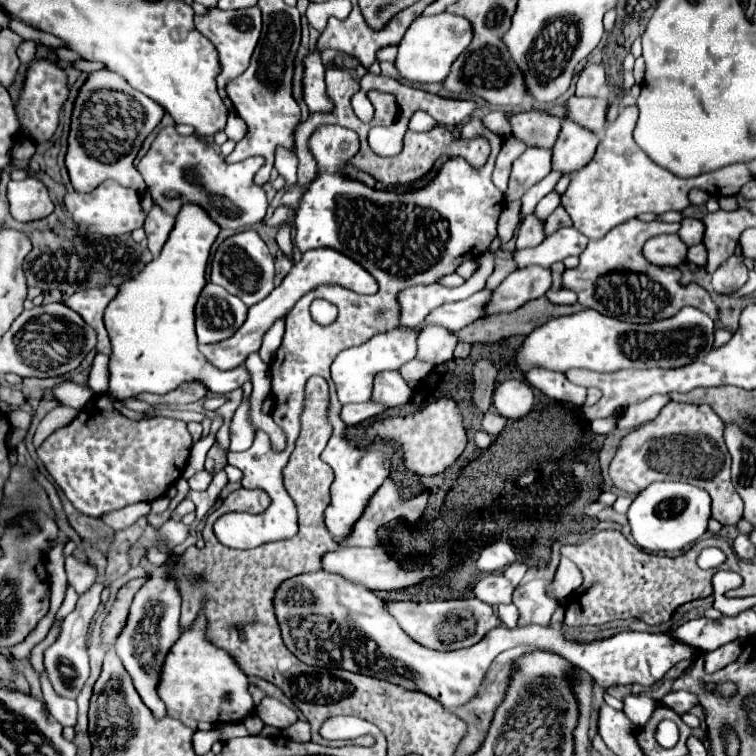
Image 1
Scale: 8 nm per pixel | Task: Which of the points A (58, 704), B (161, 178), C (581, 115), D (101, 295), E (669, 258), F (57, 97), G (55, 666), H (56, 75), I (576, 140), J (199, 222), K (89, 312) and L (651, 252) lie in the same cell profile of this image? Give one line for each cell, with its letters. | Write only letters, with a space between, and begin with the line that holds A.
A
B
C
D K
E L
F H
G
I
J

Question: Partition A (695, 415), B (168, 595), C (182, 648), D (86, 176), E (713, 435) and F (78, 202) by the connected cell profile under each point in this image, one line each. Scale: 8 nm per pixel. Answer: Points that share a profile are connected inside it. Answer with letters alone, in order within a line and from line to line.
A E
B
C
D
F

